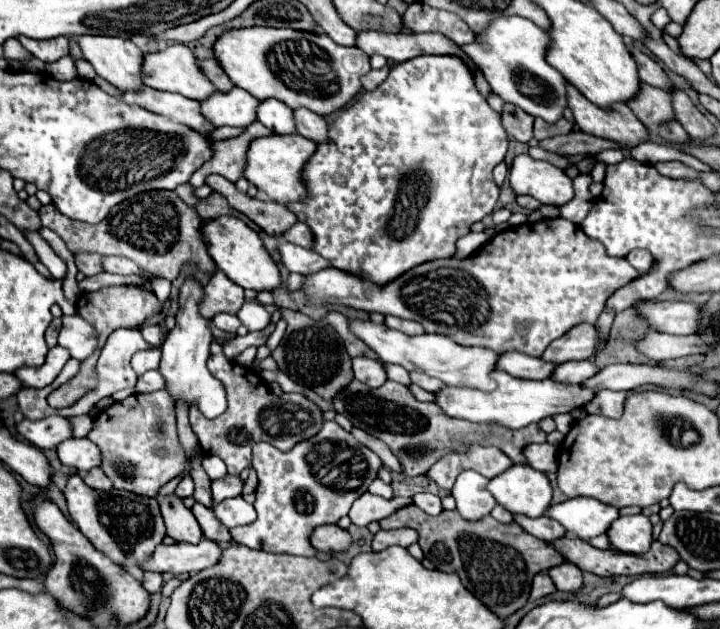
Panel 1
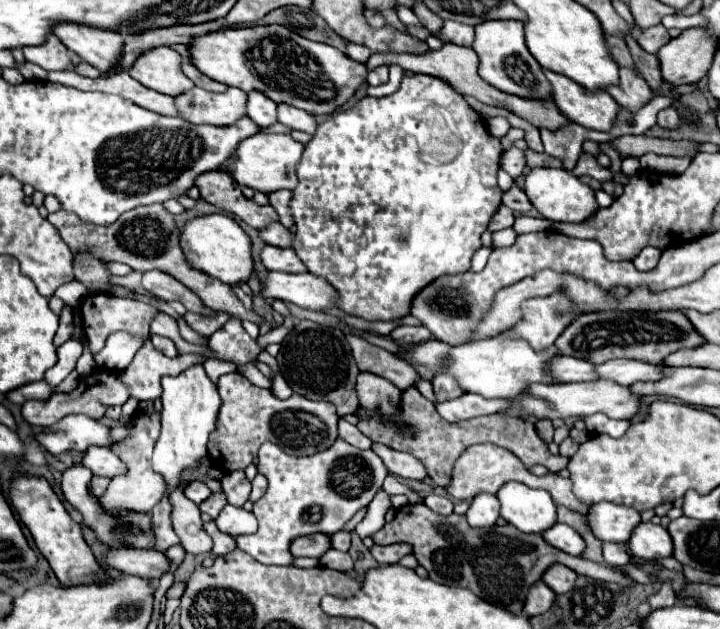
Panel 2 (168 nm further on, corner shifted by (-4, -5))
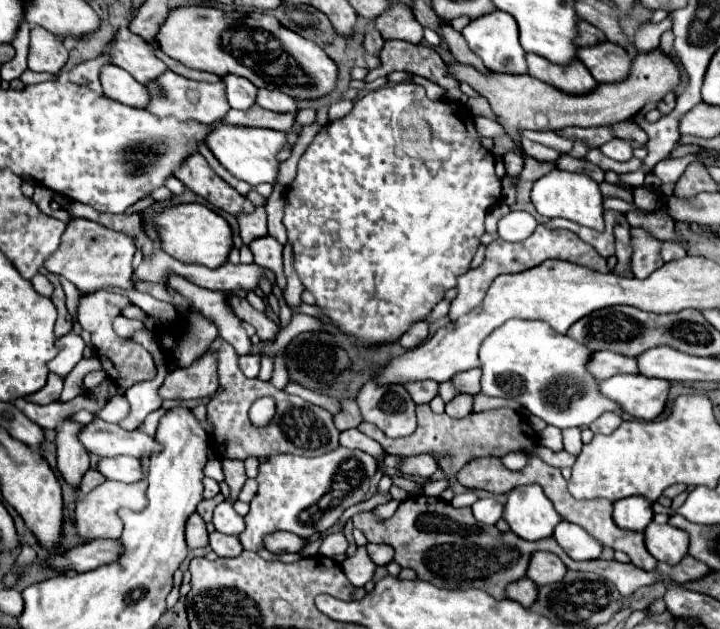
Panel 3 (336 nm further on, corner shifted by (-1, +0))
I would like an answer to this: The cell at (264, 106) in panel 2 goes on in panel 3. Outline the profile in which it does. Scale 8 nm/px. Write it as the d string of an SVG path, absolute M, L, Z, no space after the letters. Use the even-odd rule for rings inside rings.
M233 73L221 79L225 83L225 95L227 95L231 109L249 109L255 103L257 87L251 81L247 81L245 77L233 75Z

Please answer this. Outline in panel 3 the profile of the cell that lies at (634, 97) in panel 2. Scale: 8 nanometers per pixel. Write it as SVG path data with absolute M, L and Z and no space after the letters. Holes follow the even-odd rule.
M611 41L597 43L597 47L579 47L577 57L599 83L623 81L631 69L629 53Z

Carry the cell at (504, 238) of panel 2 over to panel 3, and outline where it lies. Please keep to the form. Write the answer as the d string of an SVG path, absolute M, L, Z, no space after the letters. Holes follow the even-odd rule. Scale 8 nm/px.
M511 211L499 221L499 237L505 241L521 241L527 239L537 227L533 215L525 211Z

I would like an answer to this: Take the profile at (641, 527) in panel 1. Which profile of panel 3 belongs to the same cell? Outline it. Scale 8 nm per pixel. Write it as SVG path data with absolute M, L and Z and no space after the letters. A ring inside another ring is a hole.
M651 521L649 527L645 529L645 545L657 561L677 565L687 555L689 533L685 533L683 529L671 527L669 523L659 525Z

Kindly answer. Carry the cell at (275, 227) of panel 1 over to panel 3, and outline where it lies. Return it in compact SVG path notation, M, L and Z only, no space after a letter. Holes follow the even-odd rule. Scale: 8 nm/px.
M191 153L173 173L179 181L183 181L185 187L207 199L213 207L223 209L231 215L237 215L241 211L253 211L255 207L251 201L243 195L239 195L229 183L225 183L221 177L215 175L215 171L207 165L205 157L201 153Z

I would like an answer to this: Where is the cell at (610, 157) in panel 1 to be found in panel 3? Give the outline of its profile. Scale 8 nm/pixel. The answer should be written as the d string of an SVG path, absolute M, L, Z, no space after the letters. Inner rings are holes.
M611 139L601 147L601 153L609 159L615 159L615 161L629 161L633 157L633 147L629 141Z

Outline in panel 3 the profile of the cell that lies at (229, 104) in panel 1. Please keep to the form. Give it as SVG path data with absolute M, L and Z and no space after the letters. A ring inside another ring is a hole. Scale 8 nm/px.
M165 71L165 75L159 75L157 79L145 83L147 91L149 91L149 105L145 109L149 109L149 113L157 115L157 117L177 117L181 121L197 121L203 125L213 125L217 121L221 121L227 111L231 109L227 99L225 99L225 83L217 81L217 83L203 83L203 81L189 81L173 71Z

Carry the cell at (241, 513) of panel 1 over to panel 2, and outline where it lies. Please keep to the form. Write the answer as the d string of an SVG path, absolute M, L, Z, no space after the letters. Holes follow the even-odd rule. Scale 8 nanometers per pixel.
M226 504L220 512L220 516L216 518L216 526L220 528L220 532L226 532L230 536L240 536L240 534L252 534L258 528L256 516L244 508Z

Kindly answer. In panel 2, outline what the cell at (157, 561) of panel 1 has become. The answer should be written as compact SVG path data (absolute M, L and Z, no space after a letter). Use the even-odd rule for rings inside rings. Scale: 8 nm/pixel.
M130 548L110 550L108 564L120 572L140 576L146 580L160 580L160 576L170 570L168 556L156 550L130 550Z

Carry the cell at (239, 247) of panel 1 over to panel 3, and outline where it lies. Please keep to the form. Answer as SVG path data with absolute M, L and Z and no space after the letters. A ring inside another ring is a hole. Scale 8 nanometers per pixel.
M201 203L167 205L153 215L153 223L161 239L161 249L183 263L197 263L215 269L227 261L233 247L233 235L227 221Z

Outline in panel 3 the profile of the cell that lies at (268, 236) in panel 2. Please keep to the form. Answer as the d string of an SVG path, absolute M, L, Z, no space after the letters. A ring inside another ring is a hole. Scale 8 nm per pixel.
M257 207L253 213L241 213L241 215L237 215L237 221L239 221L239 235L245 245L267 235L265 207Z

